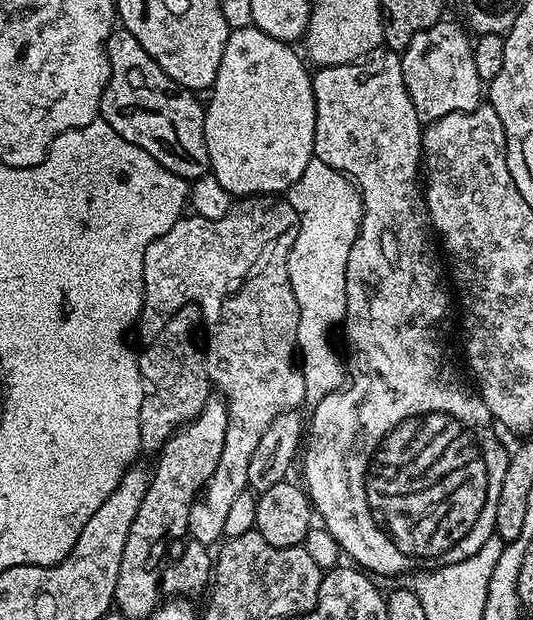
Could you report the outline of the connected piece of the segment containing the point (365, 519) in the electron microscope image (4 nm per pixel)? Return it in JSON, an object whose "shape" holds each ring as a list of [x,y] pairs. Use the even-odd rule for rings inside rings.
{"shape":[[[379,47],[366,57],[352,65],[324,65],[313,74],[314,98],[316,99],[316,135],[314,136],[315,158],[328,167],[336,167],[336,171],[346,174],[358,187],[362,194],[362,226],[358,228],[356,243],[352,243],[352,251],[348,255],[348,271],[346,272],[346,341],[350,344],[350,361],[348,357],[348,380],[342,388],[334,393],[324,395],[314,406],[314,414],[308,417],[308,428],[304,433],[304,448],[300,453],[304,490],[310,499],[315,514],[326,524],[330,537],[351,557],[355,566],[369,571],[371,574],[383,573],[386,577],[394,577],[405,569],[417,570],[421,567],[429,571],[439,565],[460,563],[460,559],[468,559],[468,555],[476,555],[476,551],[484,545],[488,535],[494,533],[494,516],[497,499],[500,498],[501,483],[508,458],[508,449],[494,438],[495,426],[481,397],[465,393],[454,381],[449,381],[442,374],[442,353],[438,345],[430,341],[434,337],[434,328],[438,320],[446,313],[446,289],[441,285],[444,281],[444,265],[432,236],[430,213],[426,210],[426,198],[420,184],[420,166],[422,164],[422,130],[424,122],[418,116],[416,107],[412,107],[412,99],[408,95],[408,87],[404,87],[402,74],[402,58],[393,49]]]}

